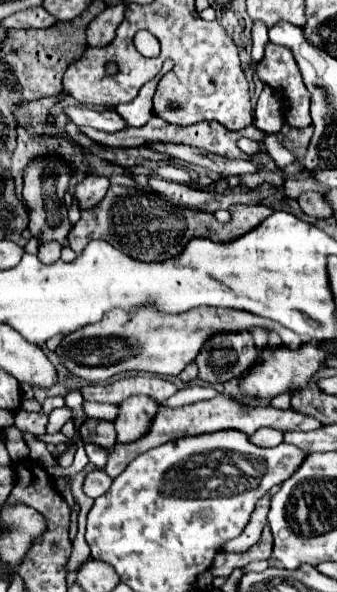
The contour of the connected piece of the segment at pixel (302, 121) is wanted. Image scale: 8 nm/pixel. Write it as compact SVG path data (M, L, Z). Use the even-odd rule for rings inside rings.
M271 42L266 45L264 59L256 67L256 75L268 83L284 99L286 125L300 129L312 124L310 93L306 89L292 51Z

